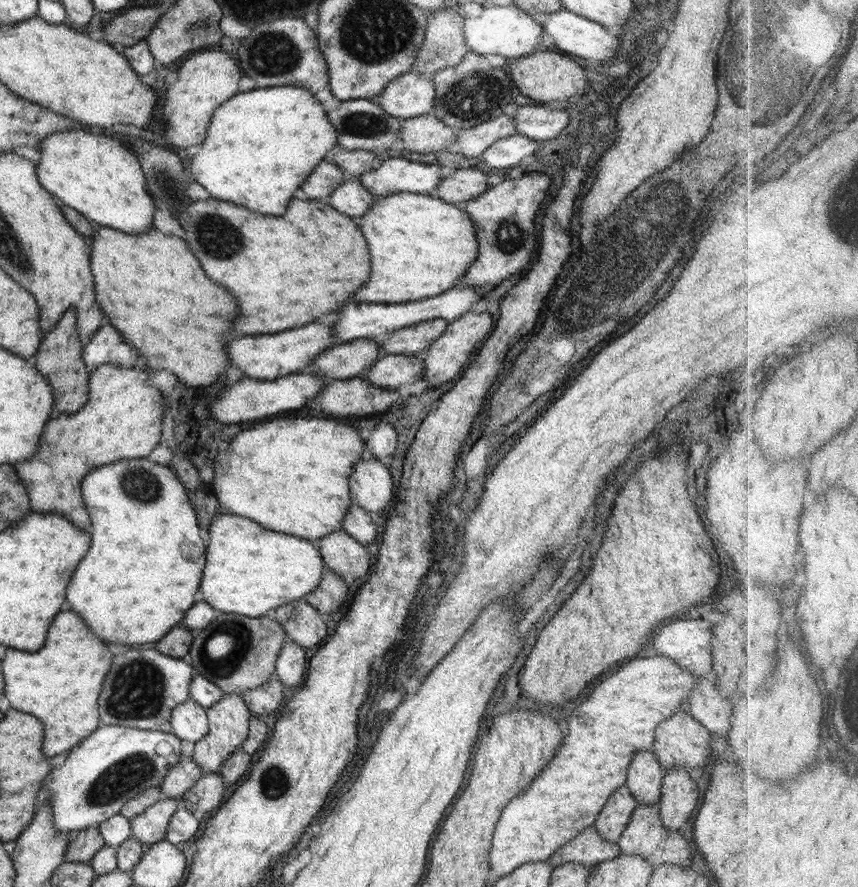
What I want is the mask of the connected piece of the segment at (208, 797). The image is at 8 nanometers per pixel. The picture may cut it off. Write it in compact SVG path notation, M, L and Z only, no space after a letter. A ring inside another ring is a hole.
M218 772L204 774L183 796L184 808L210 812L225 800L228 785Z

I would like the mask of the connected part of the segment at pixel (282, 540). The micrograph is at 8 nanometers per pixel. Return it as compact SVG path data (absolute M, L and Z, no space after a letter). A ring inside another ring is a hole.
M224 512L212 521L208 536L210 544L206 548L206 566L200 580L200 592L204 596L204 602L208 602L220 612L234 612L250 618L270 615L272 610L288 602L304 600L305 596L318 586L326 568L320 550L312 546L307 539L270 532L260 524L246 520L244 516Z

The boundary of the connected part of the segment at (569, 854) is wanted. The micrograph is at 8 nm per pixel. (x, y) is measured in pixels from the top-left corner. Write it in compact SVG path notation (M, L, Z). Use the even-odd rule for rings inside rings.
M592 826L555 850L548 863L553 867L564 863L578 863L590 867L603 863L605 860L615 859L620 855L618 843L604 839L600 833L596 832L596 827Z

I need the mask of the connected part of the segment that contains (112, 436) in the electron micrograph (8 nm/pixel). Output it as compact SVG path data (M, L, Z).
M102 364L97 369L91 370L88 388L87 404L72 414L54 414L58 418L50 420L44 426L40 444L38 444L38 454L34 454L30 460L14 464L18 478L28 488L27 493L33 512L60 513L60 516L64 516L66 520L76 524L76 528L82 528L84 532L90 532L92 522L82 498L80 488L82 479L92 469L104 464L132 458L147 458L162 440L164 420L164 410L162 410L164 398L160 394L162 391L148 384L148 372L144 369L140 370L136 366L126 368L120 364Z

